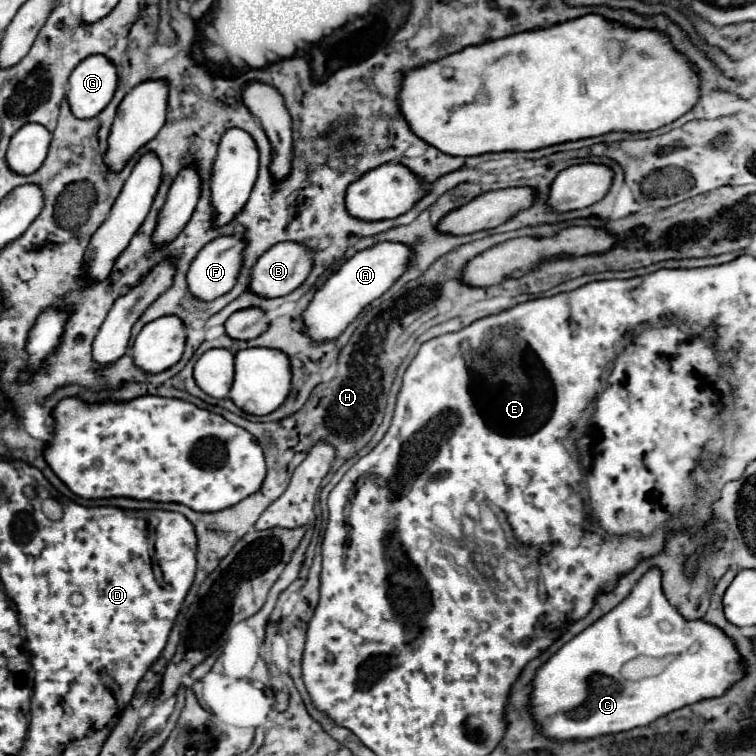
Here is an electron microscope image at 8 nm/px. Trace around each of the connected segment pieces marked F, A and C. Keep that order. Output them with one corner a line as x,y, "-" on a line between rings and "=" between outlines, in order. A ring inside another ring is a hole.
238,233
220,235
214,241
210,241
198,253
194,263
190,265
190,271
188,271
190,293
202,301
212,301
212,299
228,293
238,281
238,273
244,263
244,249
246,249
246,239
244,239
244,235
238,235
=
378,243
372,249
356,253
352,259
348,259
338,273
334,273
322,289
316,291
310,307
304,313
306,321
306,333
314,341
326,341
336,339
348,323
356,319
356,315
374,299
378,299
382,293
390,289
390,285
404,273
412,257
412,249
402,243
=
650,569
616,609
568,641
538,669
530,709
540,731
550,739
592,739
644,727
686,705
722,697
742,677
744,659
736,643
712,623
682,619
662,593
660,571
-
638,655
670,657
670,663
656,677
626,681
620,669

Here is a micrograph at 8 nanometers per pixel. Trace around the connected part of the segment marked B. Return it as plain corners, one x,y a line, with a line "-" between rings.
284,241
266,251
254,265
250,289
262,297
280,297
298,289
314,267
312,249

